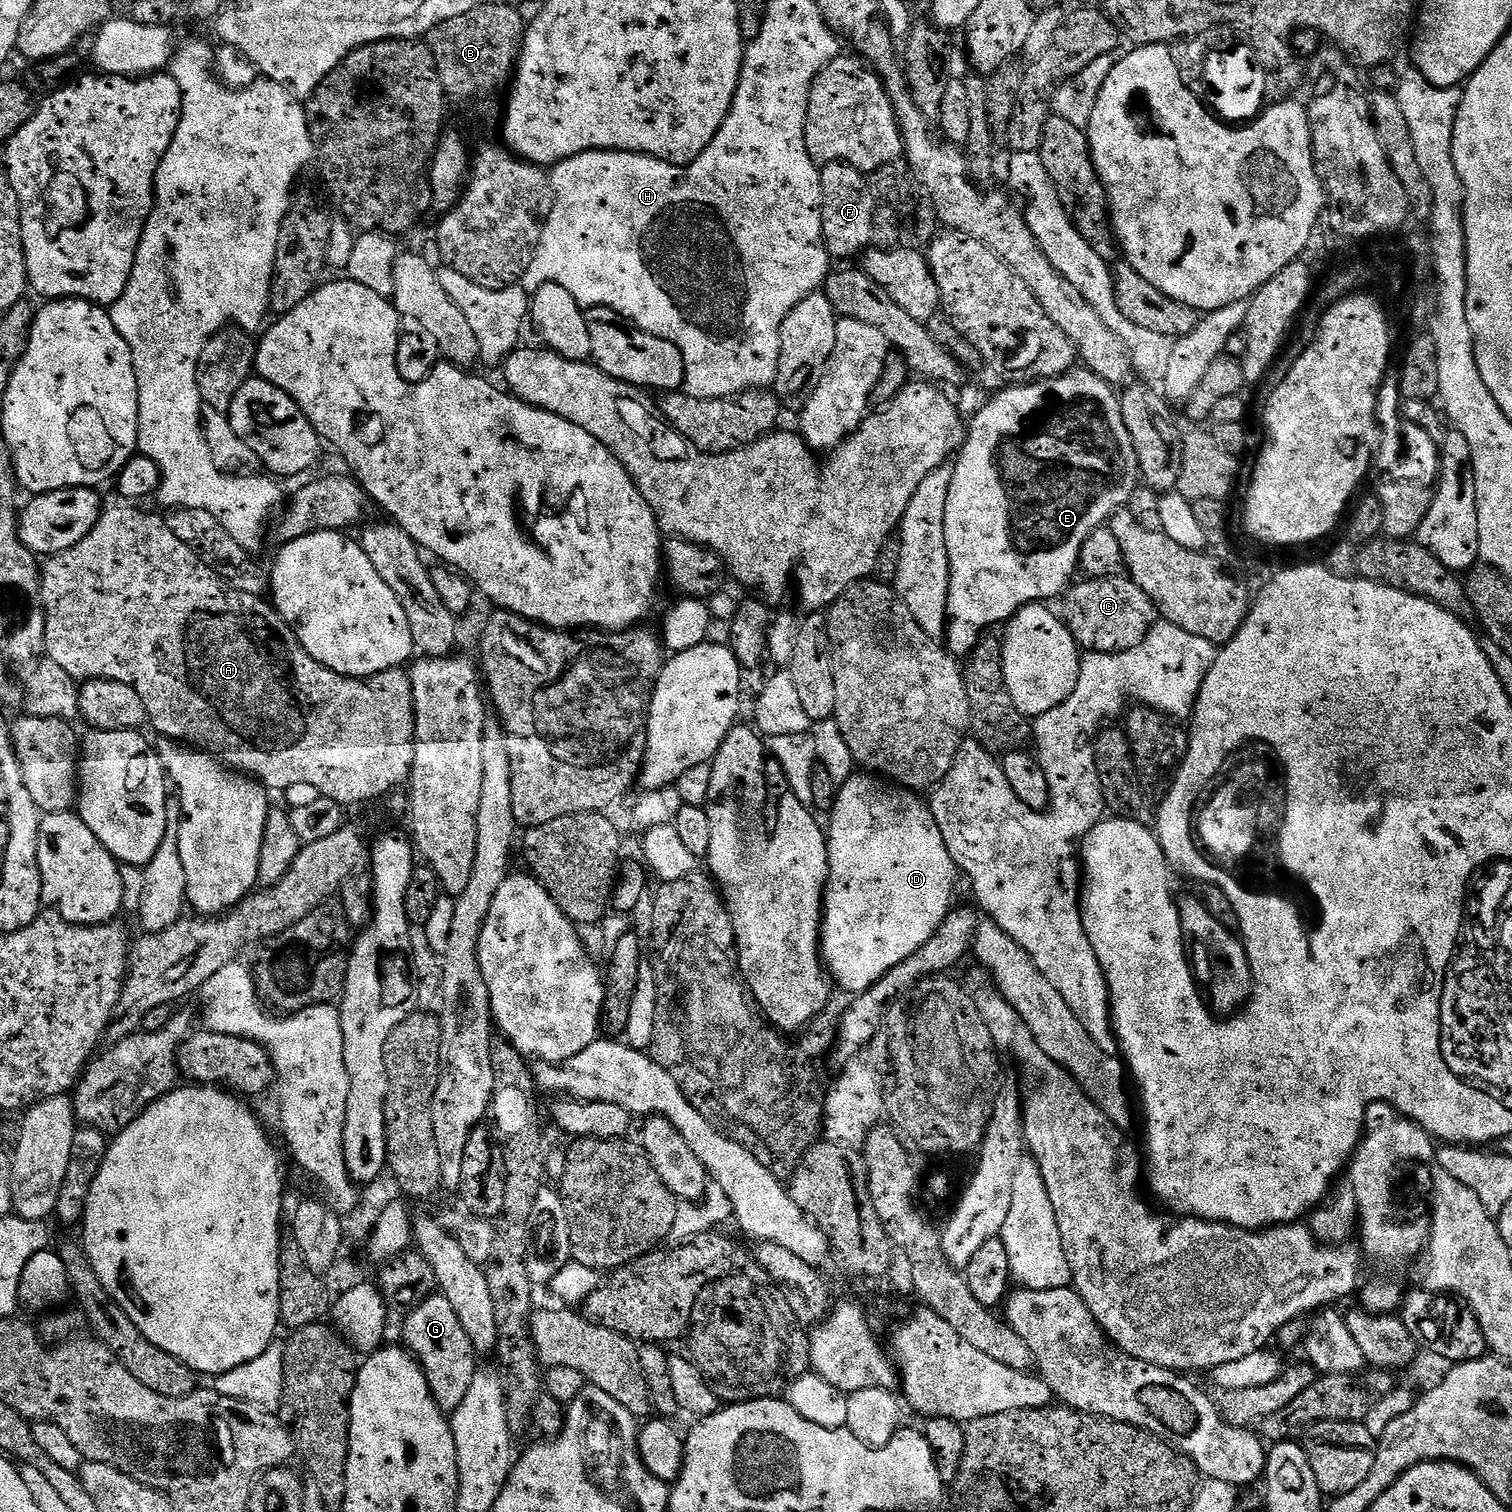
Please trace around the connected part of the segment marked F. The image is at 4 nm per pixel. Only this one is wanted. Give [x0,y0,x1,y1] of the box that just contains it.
[820,164,878,261]

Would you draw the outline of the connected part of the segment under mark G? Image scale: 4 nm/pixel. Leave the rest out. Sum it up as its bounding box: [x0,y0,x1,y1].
[403,1294,478,1414]

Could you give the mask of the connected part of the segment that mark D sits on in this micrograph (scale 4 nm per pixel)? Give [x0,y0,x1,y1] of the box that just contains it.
[822,774,958,994]

